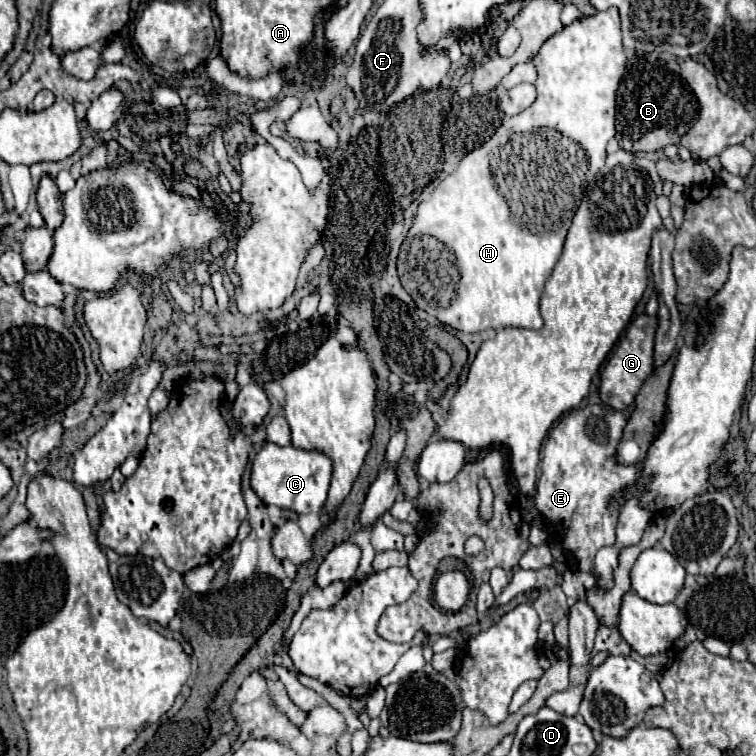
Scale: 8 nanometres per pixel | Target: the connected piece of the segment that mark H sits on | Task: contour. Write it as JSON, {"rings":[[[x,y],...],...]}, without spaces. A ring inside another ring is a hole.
{"rings":[[[608,9],[602,13],[596,13],[592,17],[582,17],[578,21],[574,21],[572,25],[564,27],[562,31],[558,31],[556,35],[552,35],[538,51],[538,55],[534,57],[534,65],[538,69],[538,79],[536,79],[536,91],[538,97],[536,101],[522,113],[514,115],[514,117],[506,117],[502,121],[502,125],[496,129],[496,133],[492,135],[490,141],[486,141],[480,149],[470,151],[462,161],[458,161],[456,165],[446,163],[443,160],[442,171],[439,176],[432,180],[421,195],[412,202],[410,206],[404,209],[404,227],[406,239],[400,247],[398,259],[396,259],[396,267],[398,267],[398,277],[402,287],[410,293],[410,297],[414,299],[418,309],[424,309],[428,315],[436,317],[440,323],[462,331],[462,333],[480,333],[486,329],[500,329],[500,327],[522,327],[522,329],[542,329],[542,315],[538,309],[538,301],[540,295],[544,291],[544,283],[550,277],[556,261],[562,255],[562,245],[568,233],[568,227],[572,223],[572,217],[584,197],[584,189],[586,183],[594,179],[596,171],[600,171],[600,167],[606,161],[606,145],[608,141],[614,137],[614,121],[616,121],[616,89],[622,81],[622,75],[626,71],[626,53],[622,47],[622,31],[620,31],[620,19],[618,19],[618,11]],[[415,206],[414,212],[409,211],[409,207]]]}

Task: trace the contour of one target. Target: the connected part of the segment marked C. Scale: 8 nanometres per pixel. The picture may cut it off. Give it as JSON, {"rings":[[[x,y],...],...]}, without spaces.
{"rings":[[[266,441],[252,461],[252,489],[266,505],[276,505],[282,509],[294,509],[296,513],[322,513],[330,487],[332,463],[324,453],[302,451],[292,445],[280,447]]]}

